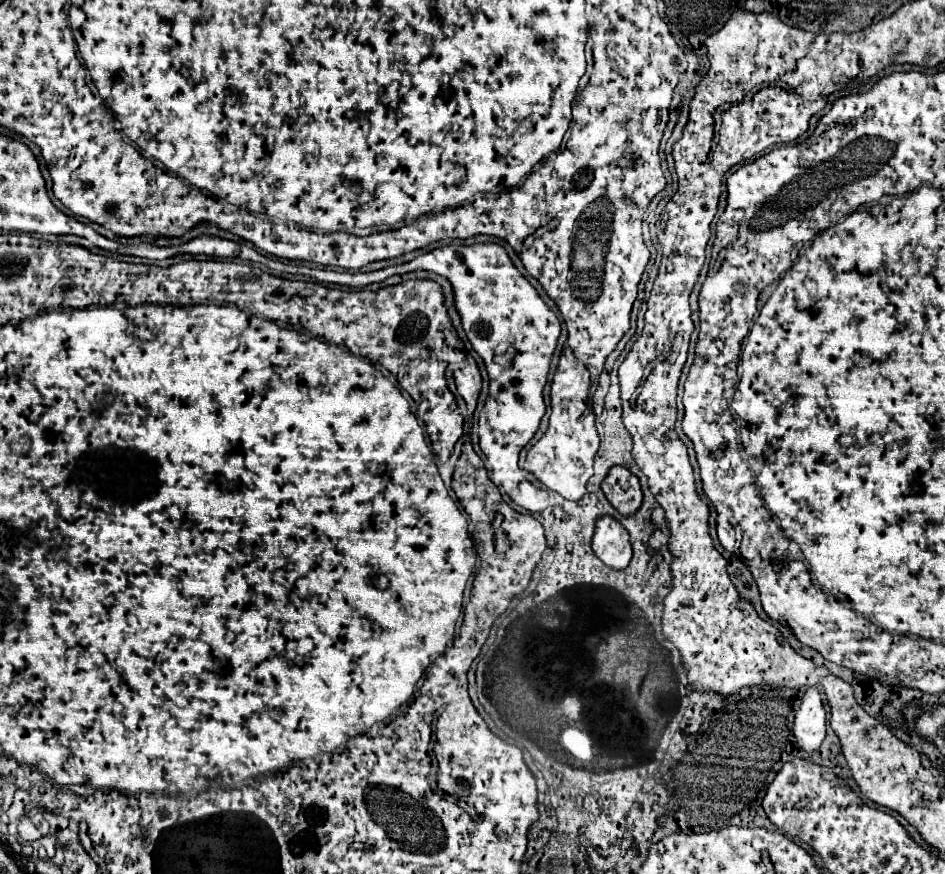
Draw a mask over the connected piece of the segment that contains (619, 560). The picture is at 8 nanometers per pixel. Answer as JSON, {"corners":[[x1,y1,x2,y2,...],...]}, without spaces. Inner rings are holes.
{"corners":[[610,515,598,517,592,537,592,551,608,567,626,569,632,559,628,531]]}

